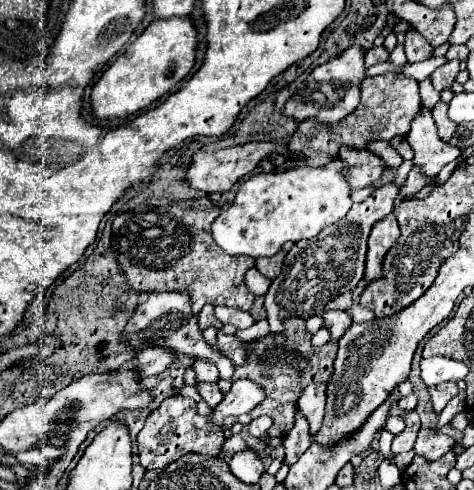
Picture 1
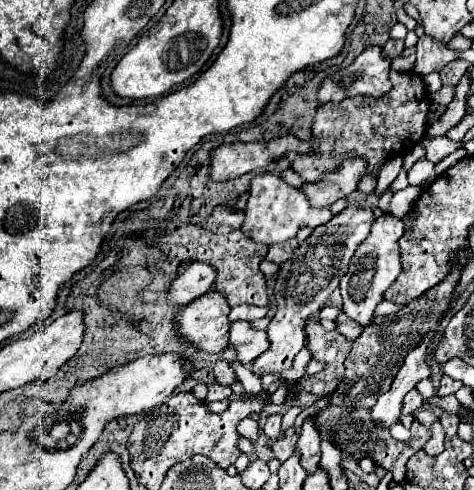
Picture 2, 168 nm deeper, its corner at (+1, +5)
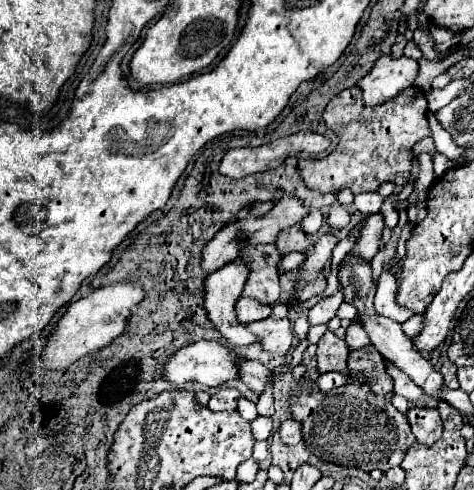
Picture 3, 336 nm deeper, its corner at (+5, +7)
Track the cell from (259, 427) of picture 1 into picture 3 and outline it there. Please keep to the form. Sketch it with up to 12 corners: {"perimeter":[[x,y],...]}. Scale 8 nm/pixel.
{"perimeter":[[295,419],[281,423],[279,435],[285,445],[303,439],[301,423]]}

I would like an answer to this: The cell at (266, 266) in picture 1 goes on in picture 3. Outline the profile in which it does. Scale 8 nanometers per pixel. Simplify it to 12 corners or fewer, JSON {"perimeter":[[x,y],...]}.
{"perimeter":[[301,223],[279,231],[275,245],[281,255],[309,251]]}

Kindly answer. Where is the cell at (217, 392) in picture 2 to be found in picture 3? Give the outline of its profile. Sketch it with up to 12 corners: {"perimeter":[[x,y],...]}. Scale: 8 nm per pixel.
{"perimeter":[[237,389],[217,391],[209,407],[213,411],[237,409]]}

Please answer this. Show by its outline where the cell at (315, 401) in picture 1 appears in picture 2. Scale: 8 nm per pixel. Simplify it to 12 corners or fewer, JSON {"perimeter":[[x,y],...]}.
{"perimeter":[[309,415],[301,427],[297,449],[305,471],[319,463],[319,427]]}

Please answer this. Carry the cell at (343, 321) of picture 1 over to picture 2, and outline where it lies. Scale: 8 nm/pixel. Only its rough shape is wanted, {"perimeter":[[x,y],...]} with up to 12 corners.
{"perimeter":[[341,313],[335,323],[349,341],[355,341],[361,325]]}

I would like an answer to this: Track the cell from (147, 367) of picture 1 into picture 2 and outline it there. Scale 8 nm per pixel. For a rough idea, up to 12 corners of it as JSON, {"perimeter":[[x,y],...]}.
{"perimeter":[[217,291],[183,307],[173,331],[197,351],[227,347],[229,303]]}

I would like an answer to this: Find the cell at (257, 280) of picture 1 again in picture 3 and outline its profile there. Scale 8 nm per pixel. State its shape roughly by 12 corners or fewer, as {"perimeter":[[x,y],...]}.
{"perimeter":[[289,253],[281,265],[285,271],[299,269],[305,253]]}

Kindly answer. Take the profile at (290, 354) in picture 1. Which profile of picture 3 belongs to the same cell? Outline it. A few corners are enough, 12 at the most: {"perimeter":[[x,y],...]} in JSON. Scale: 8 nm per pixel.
{"perimeter":[[327,331],[317,345],[319,371],[349,375],[349,347]]}

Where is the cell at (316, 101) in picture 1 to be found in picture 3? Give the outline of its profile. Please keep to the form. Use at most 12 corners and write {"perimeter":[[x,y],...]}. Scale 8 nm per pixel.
{"perimeter":[[381,57],[357,85],[367,105],[413,87],[415,59]]}

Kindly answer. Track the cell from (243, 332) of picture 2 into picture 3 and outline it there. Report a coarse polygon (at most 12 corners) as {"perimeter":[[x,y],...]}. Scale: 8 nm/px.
{"perimeter":[[267,317],[247,327],[269,353],[285,355],[293,341],[289,319]]}

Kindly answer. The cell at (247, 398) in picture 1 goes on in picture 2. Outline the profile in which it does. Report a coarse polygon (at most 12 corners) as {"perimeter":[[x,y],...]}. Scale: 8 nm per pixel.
{"perimeter":[[349,205],[281,265],[263,379],[293,365],[339,287],[373,207]]}

